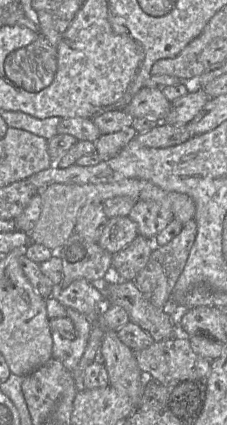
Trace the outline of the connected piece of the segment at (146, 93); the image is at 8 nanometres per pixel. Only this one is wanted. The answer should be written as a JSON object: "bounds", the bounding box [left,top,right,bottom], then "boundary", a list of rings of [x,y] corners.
{"bounds":[124,87,171,121],"boundary":[[[143,87],[134,95],[124,110],[135,119],[153,115],[163,121],[170,108],[171,102],[166,98],[162,90]]]}

